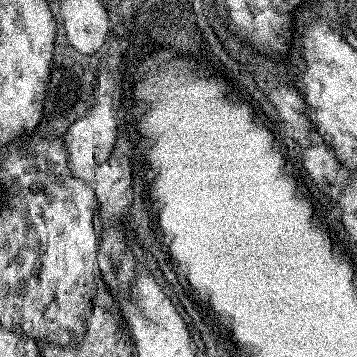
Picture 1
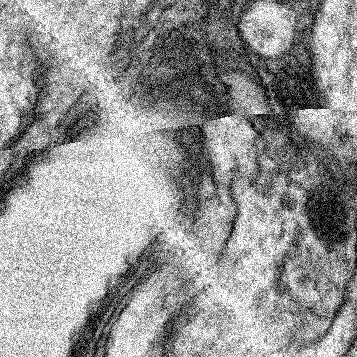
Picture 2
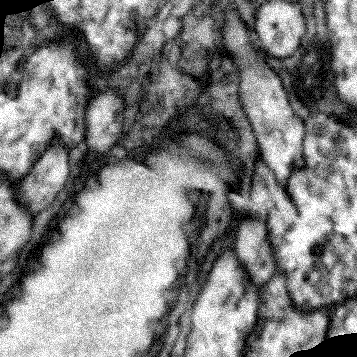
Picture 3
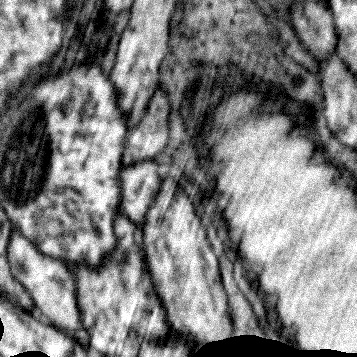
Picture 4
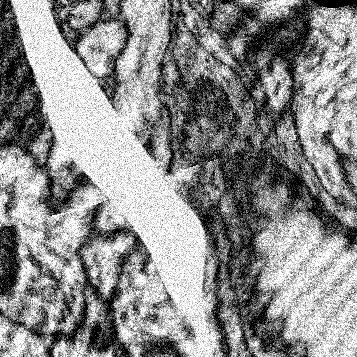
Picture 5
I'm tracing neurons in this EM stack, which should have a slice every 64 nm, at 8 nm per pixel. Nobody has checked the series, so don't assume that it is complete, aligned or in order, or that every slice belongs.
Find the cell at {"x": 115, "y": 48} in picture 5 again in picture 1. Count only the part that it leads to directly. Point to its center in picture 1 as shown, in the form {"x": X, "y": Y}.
{"x": 85, "y": 22}

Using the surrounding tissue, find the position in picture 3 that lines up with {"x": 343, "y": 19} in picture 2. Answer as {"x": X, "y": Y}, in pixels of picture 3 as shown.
{"x": 354, "y": 10}

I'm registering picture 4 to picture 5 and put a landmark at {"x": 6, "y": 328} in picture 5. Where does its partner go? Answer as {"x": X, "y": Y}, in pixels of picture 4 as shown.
{"x": 20, "y": 240}

